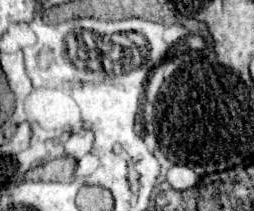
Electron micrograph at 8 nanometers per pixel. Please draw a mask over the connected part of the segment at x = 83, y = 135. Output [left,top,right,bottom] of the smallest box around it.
[65,130,93,160]

